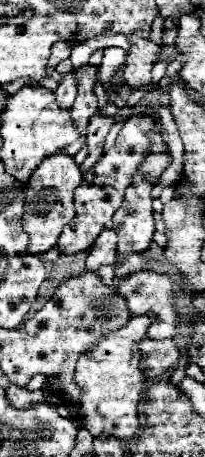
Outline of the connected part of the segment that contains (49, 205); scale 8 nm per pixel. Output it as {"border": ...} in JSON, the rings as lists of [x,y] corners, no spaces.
{"border":[[[67,154],[47,156],[31,174],[29,184],[25,188],[25,208],[23,208],[23,230],[29,236],[27,252],[37,256],[55,248],[63,226],[71,222],[75,216],[73,190],[81,184],[81,180],[83,180],[81,168]]]}

